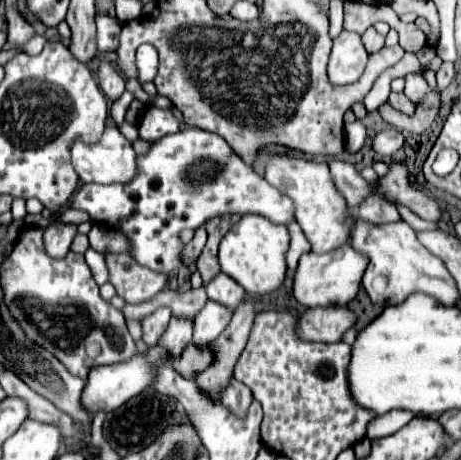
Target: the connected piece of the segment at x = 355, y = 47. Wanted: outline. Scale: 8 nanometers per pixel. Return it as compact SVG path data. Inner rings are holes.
M342 30L334 40L328 62L328 78L332 84L354 84L366 70L368 54L358 34Z

